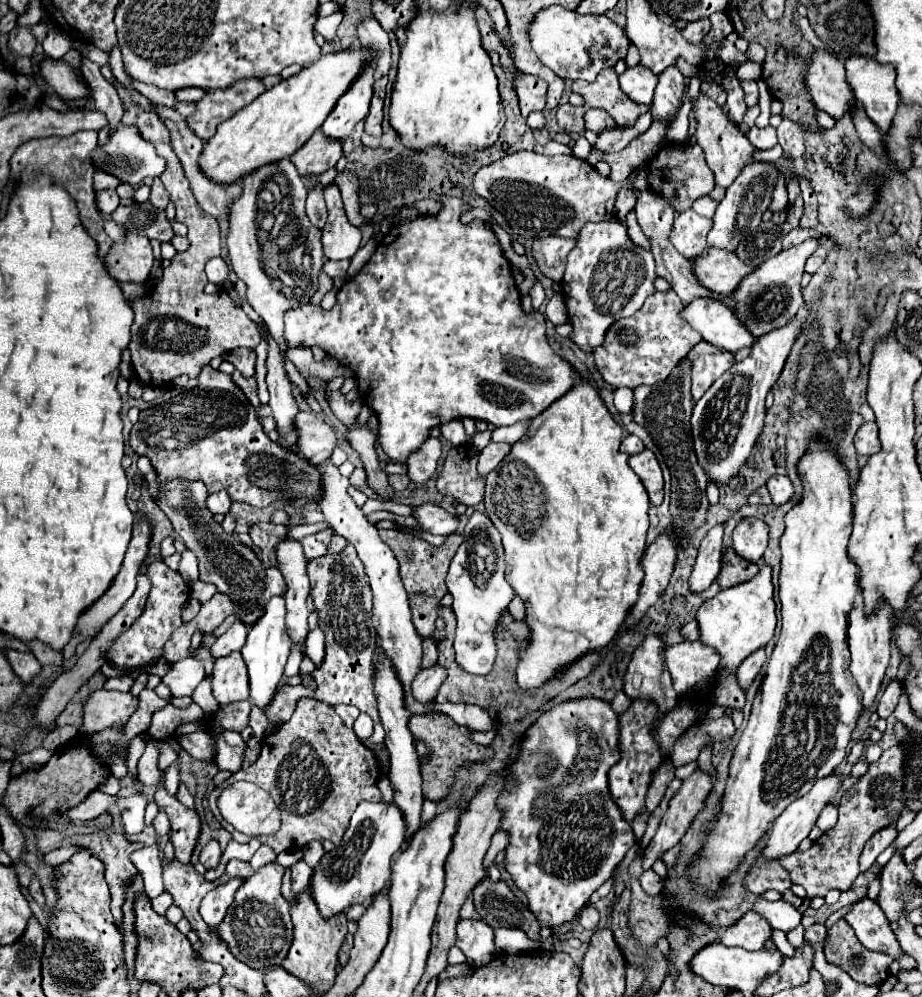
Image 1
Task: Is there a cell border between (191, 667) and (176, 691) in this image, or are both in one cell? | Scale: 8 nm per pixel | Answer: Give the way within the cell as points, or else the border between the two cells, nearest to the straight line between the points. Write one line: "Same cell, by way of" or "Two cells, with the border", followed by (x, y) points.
Same cell, by way of (185, 679)

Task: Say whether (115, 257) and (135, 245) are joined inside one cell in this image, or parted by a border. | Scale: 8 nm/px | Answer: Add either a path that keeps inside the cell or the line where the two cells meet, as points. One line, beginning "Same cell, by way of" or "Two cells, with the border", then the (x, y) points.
Same cell, by way of (126, 251)

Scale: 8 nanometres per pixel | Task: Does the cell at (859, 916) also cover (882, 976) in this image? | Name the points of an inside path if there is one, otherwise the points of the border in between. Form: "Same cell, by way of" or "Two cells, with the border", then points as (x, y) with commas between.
Two cells, with the border (844, 918), (853, 928), (857, 939), (867, 949), (886, 953), (893, 957), (894, 960)

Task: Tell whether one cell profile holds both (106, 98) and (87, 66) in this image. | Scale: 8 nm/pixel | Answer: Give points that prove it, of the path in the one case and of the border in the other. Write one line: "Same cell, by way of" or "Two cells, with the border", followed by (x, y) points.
Same cell, by way of (87, 72)

